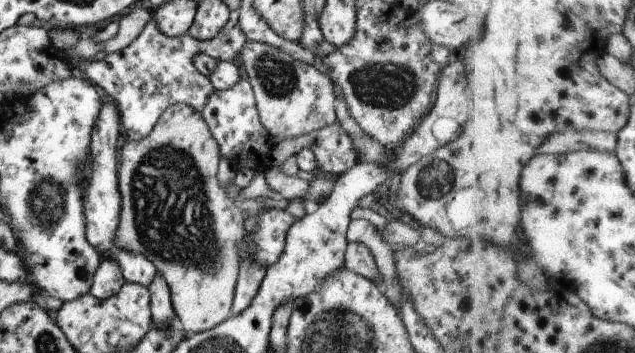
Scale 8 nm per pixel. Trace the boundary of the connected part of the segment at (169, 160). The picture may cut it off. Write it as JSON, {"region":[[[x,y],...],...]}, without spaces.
{"region":[[[175,103],[164,110],[147,137],[139,141],[126,140],[121,145],[118,167],[121,215],[111,251],[139,252],[155,264],[169,287],[178,325],[186,334],[207,331],[232,314],[241,259],[237,243],[246,234],[245,214],[219,185],[217,173],[221,158],[219,145],[200,111],[185,103]]]}

